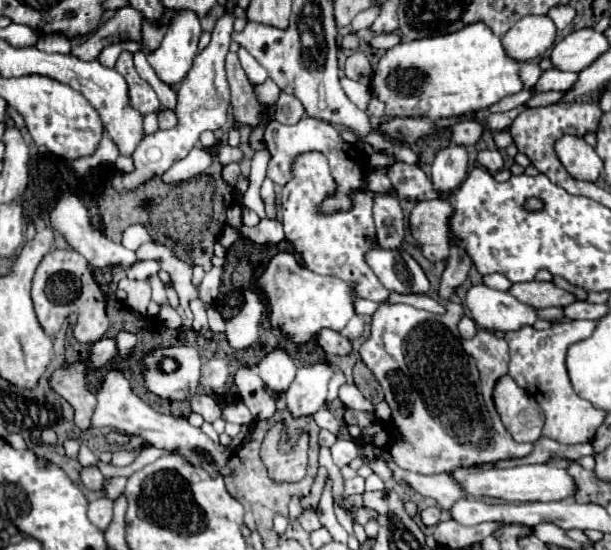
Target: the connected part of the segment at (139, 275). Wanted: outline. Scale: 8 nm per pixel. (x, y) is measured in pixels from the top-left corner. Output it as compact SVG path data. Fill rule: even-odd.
M141 261L129 269L127 277L135 280L147 280L150 275L158 273L159 270L160 265L157 261Z

